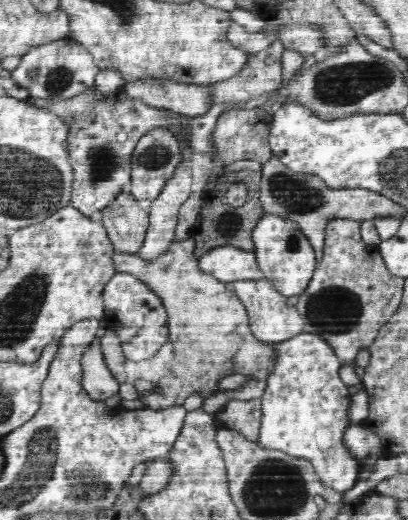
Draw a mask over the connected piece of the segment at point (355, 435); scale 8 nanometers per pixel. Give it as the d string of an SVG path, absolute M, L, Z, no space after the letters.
M349 424L344 431L346 451L353 456L360 465L370 454L383 454L381 439L372 433L372 430L362 427L361 424Z

